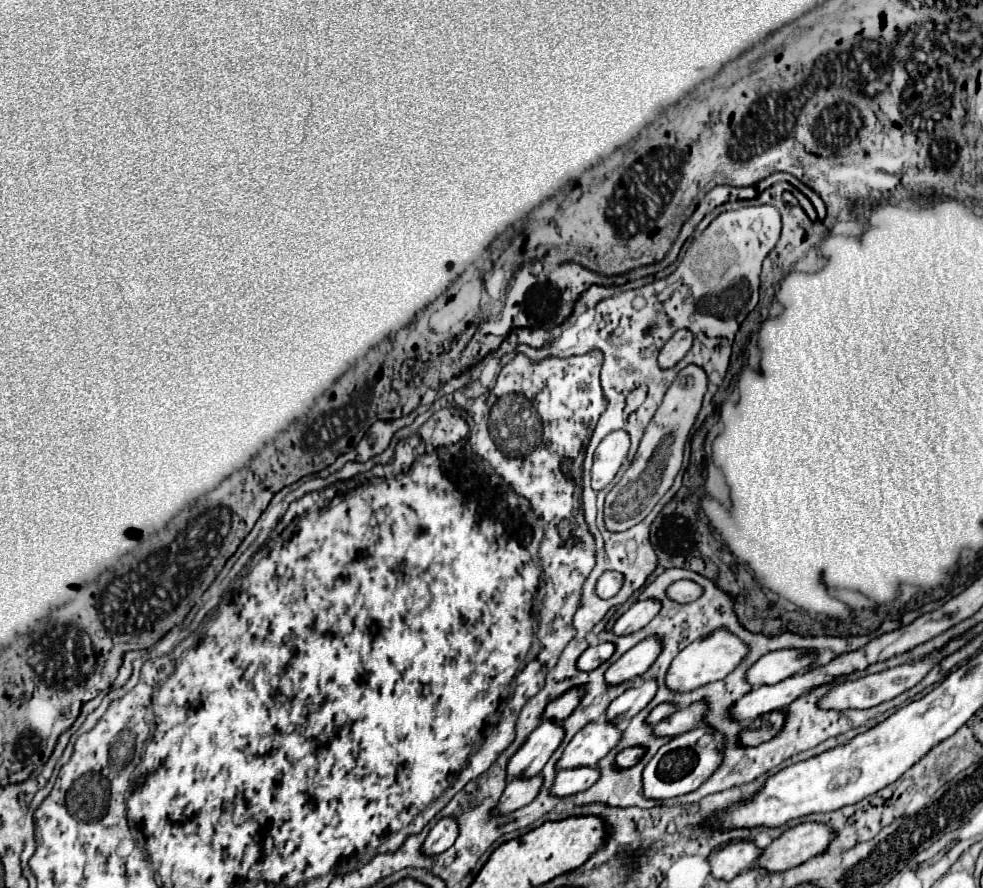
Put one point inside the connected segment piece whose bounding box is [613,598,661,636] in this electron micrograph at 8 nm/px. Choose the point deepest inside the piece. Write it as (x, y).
(642, 612)

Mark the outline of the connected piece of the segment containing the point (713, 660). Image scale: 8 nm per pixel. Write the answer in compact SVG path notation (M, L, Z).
M725 628L715 630L713 634L695 640L683 652L679 652L679 656L673 660L673 664L667 672L667 686L671 690L693 690L703 684L723 680L743 662L743 658L747 654L749 654L749 646L739 636L735 636L733 632L729 632Z

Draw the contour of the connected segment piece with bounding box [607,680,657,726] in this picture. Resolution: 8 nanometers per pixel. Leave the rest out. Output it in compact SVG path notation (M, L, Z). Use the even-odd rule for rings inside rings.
M645 680L641 686L633 686L611 702L607 708L607 720L611 724L623 726L637 712L641 712L657 694L657 680Z

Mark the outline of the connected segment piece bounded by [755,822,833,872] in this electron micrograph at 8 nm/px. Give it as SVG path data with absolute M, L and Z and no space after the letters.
M797 824L763 848L755 866L769 872L783 872L795 868L803 864L803 860L821 854L831 840L833 832L825 824Z

